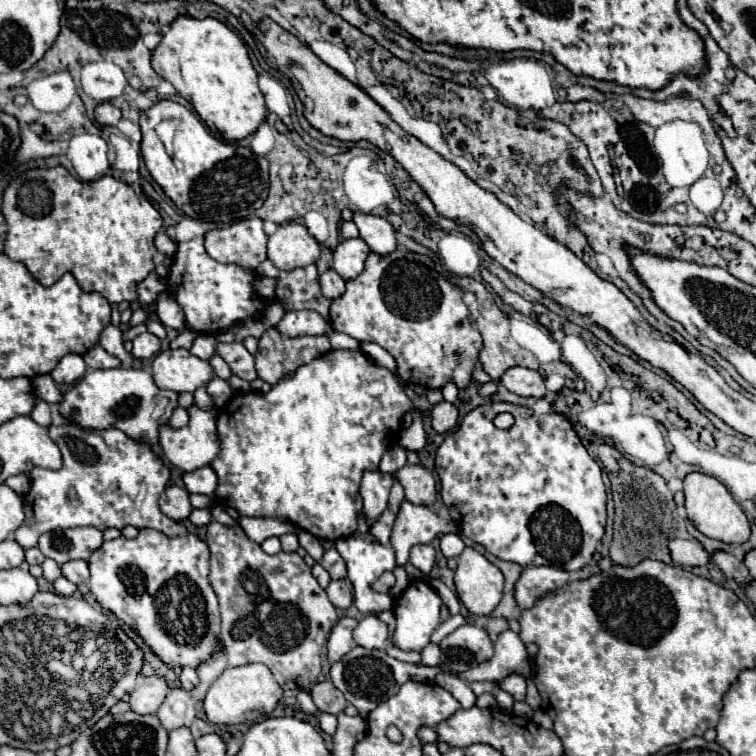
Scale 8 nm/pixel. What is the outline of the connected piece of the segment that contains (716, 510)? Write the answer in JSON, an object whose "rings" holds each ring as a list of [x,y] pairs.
{"rings":[[[702,472],[688,474],[684,478],[684,496],[686,496],[686,516],[704,536],[726,544],[742,544],[750,538],[750,524],[746,514],[740,510],[738,502],[730,496],[728,488],[716,478],[706,476]]]}

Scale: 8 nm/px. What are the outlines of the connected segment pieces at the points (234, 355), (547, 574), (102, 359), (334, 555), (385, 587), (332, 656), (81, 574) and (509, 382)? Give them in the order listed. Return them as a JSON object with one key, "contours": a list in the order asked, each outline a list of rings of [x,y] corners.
{"contours":[[[[220,342],[216,346],[216,352],[224,358],[224,362],[230,366],[232,374],[236,374],[242,380],[256,380],[256,370],[254,370],[254,356],[240,344],[240,342],[230,342],[224,344]]],[[[526,566],[514,586],[514,600],[520,608],[530,608],[540,596],[568,584],[568,572],[552,566]]],[[[102,346],[90,348],[90,352],[86,352],[82,358],[86,360],[88,368],[118,368],[118,366],[122,366],[122,362],[116,356],[108,354]]],[[[336,548],[324,550],[324,556],[322,556],[320,564],[322,564],[322,568],[330,574],[332,580],[342,580],[342,578],[346,578],[346,564],[344,564],[342,556],[336,552]]],[[[384,572],[376,582],[374,582],[374,590],[376,592],[388,592],[394,586],[394,574],[392,572]]],[[[342,618],[332,628],[332,634],[328,638],[328,660],[330,662],[338,662],[346,652],[350,652],[350,648],[356,646],[352,638],[352,630],[356,628],[356,624],[358,622],[354,618]]],[[[70,560],[70,562],[62,564],[60,570],[62,570],[62,576],[68,578],[70,582],[74,582],[76,586],[84,584],[90,576],[88,574],[88,562],[84,562],[84,560]]],[[[514,366],[506,370],[500,384],[518,396],[532,396],[532,398],[546,396],[544,378],[536,370],[530,370],[530,368]]]]}

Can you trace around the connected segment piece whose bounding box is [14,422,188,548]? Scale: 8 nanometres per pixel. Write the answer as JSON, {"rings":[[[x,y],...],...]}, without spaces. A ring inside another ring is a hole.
{"rings":[[[62,424],[48,428],[50,438],[58,444],[64,464],[60,470],[34,468],[30,472],[32,488],[24,496],[26,520],[16,530],[16,542],[22,548],[38,544],[38,536],[56,528],[94,526],[98,530],[136,526],[154,528],[168,536],[188,534],[184,526],[164,516],[158,508],[158,496],[164,492],[170,470],[160,456],[148,446],[128,438],[116,428],[90,430],[76,424]]]}

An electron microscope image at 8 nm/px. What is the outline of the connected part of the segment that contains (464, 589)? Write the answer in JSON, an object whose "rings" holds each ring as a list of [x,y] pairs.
{"rings":[[[464,548],[454,574],[458,600],[474,616],[488,616],[502,598],[504,576],[474,548]]]}

